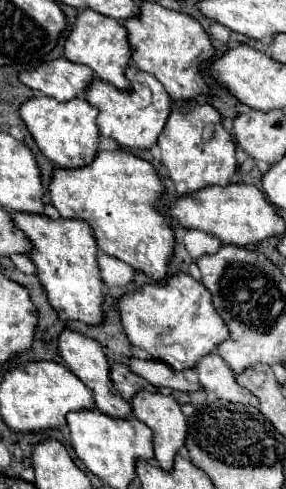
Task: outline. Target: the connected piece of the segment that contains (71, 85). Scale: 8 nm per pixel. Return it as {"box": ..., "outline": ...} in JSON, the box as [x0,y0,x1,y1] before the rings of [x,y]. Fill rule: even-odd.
{"box":[20,57,96,103],"outline":[[[66,57],[46,61],[34,71],[22,71],[20,81],[30,89],[44,93],[46,97],[54,97],[62,103],[82,97],[86,87],[96,79],[94,71],[86,65],[78,65],[68,61]]]}

